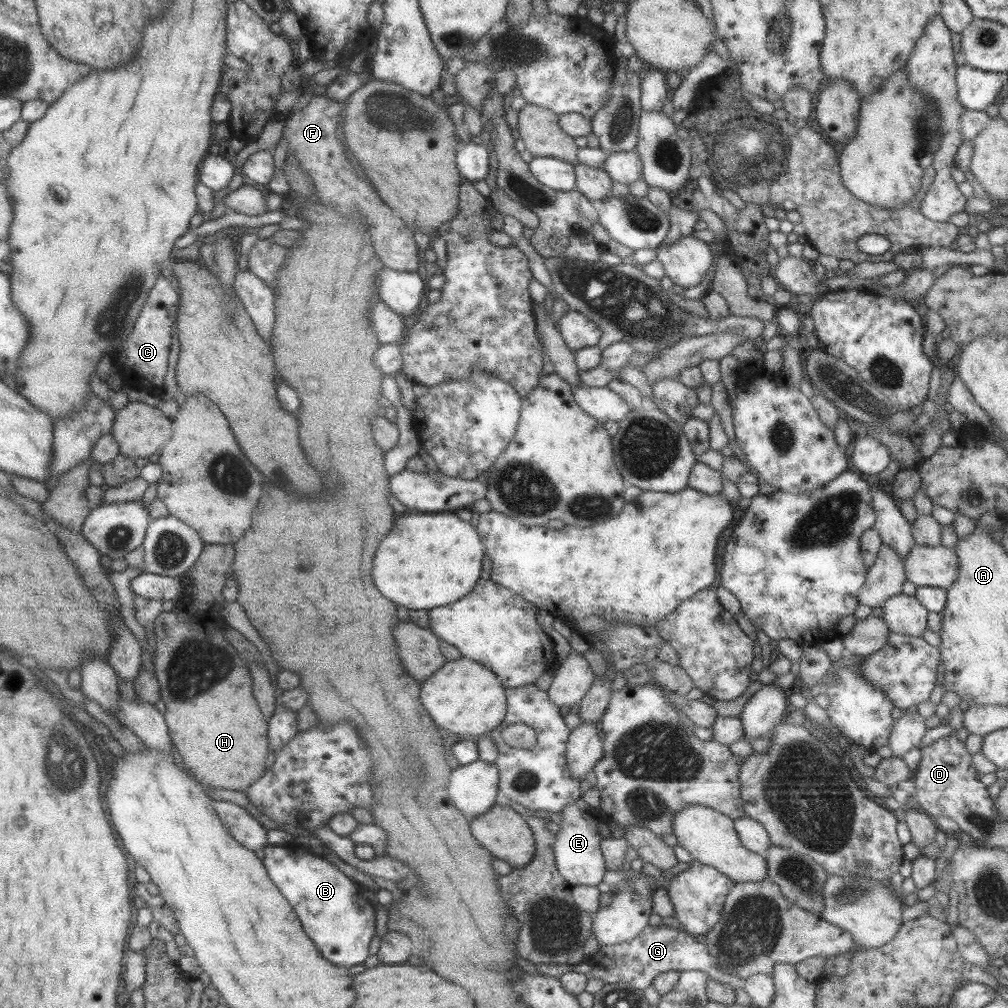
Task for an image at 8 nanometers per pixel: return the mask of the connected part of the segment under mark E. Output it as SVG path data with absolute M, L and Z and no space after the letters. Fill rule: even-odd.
M580 798L574 804L566 806L560 815L563 819L554 843L556 866L560 874L572 886L581 884L598 886L605 878L606 870L606 860L599 845L604 838L597 832L598 821L605 818L602 810L591 807L584 799Z

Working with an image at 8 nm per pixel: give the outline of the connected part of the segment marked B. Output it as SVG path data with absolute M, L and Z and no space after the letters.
M294 844L265 845L263 860L269 877L297 912L304 932L334 966L364 964L375 936L376 908L363 895L361 885L352 881L326 858L305 852Z

